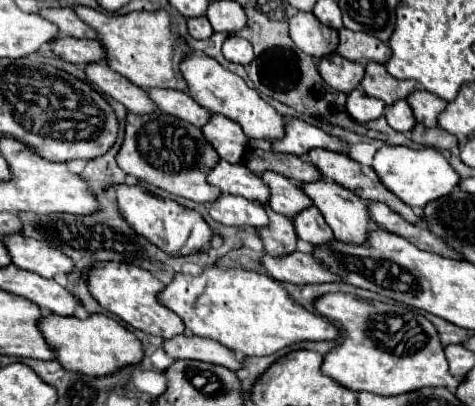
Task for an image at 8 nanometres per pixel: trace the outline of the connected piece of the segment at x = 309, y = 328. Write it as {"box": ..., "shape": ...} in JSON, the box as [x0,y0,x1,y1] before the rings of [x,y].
{"box":[158,268,338,356],"shape":[[[204,268],[202,274],[176,274],[158,294],[158,302],[180,316],[186,332],[212,338],[242,356],[266,356],[294,342],[334,340],[338,330],[320,314],[292,302],[288,292],[270,276],[242,268]]]}

